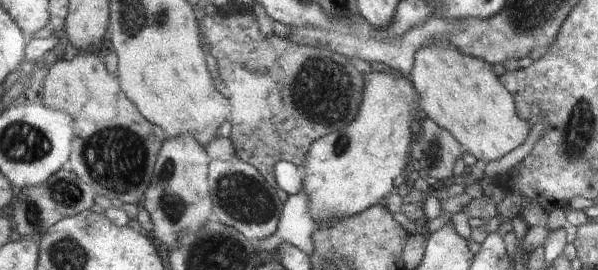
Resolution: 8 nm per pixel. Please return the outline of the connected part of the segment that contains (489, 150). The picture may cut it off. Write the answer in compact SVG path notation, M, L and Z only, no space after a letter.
M439 41L435 45L427 45L427 49L421 47L415 53L410 77L415 85L417 97L421 97L424 116L430 118L438 127L447 129L457 139L463 152L471 154L477 161L481 160L488 164L500 160L527 137L529 123L525 119L519 119L514 95L503 87L490 63L470 55L463 55L453 45Z

